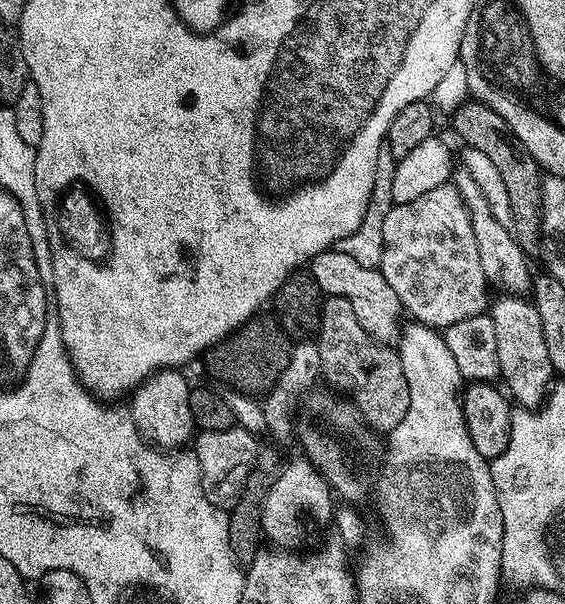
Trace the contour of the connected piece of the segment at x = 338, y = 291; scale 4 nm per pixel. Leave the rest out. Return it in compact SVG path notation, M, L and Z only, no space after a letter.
M329 250L318 254L310 261L310 274L318 282L321 293L325 297L337 296L346 298L350 307L354 309L362 330L381 342L392 342L398 336L398 323L396 324L396 312L398 313L398 301L390 282L381 274L379 268L367 268L354 262L346 254L335 250Z

